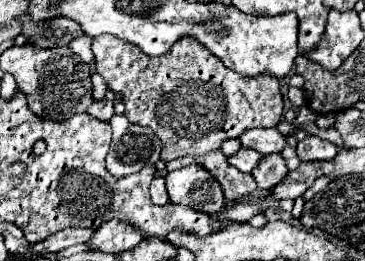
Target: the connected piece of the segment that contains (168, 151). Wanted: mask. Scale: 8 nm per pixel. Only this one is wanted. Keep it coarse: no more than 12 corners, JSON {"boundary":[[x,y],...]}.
{"boundary":[[101,35],[97,73],[161,159],[285,115],[279,79],[195,37],[167,55]]}

